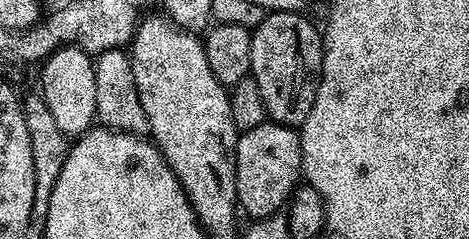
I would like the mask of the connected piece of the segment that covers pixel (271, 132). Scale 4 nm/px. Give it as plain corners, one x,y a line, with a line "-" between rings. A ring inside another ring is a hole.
266,119
259,127
244,130
237,139
237,204
250,213
250,218
269,217
286,208
293,196
294,189
302,180
301,171
301,134
294,126
279,125

